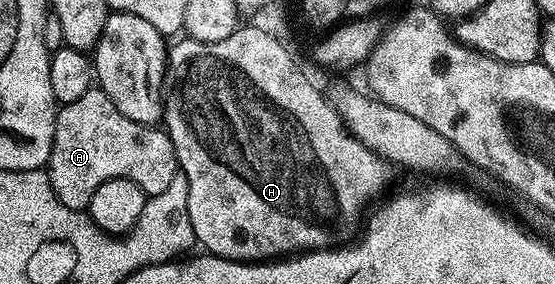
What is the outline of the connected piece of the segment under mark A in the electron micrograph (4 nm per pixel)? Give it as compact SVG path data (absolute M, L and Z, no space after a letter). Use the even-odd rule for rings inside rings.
M92 87L73 103L62 106L55 115L53 147L46 163L49 183L65 207L86 210L93 191L109 179L129 177L148 197L161 195L180 172L179 160L166 128L138 125L121 115L103 90Z

